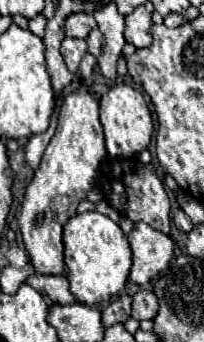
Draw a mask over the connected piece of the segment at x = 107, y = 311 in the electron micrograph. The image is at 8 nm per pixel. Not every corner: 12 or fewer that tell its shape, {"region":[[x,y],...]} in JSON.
{"region":[[114,306],[102,310],[102,324],[112,326],[124,322],[122,314],[116,314]]}

